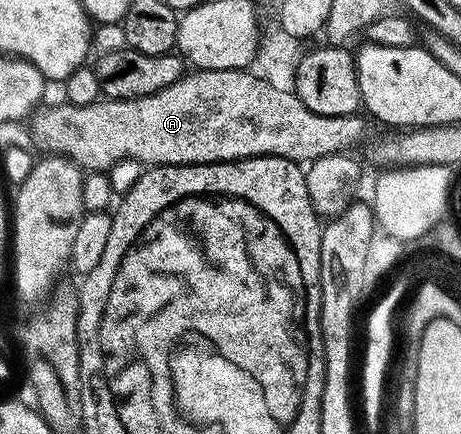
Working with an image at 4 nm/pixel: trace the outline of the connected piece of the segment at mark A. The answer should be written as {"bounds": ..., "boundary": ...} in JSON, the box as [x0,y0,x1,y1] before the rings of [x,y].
{"bounds":[33,69,365,172],"boundary":[[[244,69],[231,70],[194,70],[181,76],[173,84],[169,84],[162,91],[151,96],[141,96],[135,100],[99,99],[93,104],[71,105],[63,103],[63,106],[55,109],[42,108],[33,117],[35,129],[43,138],[45,151],[69,158],[76,162],[82,170],[90,172],[106,172],[115,163],[123,158],[135,158],[142,165],[152,167],[155,165],[183,166],[183,165],[209,165],[212,162],[240,161],[243,158],[253,157],[281,157],[298,163],[309,163],[321,156],[350,150],[351,146],[357,144],[365,133],[365,123],[358,114],[351,116],[323,116],[315,115],[299,98],[296,92],[276,90],[270,83],[257,77],[252,71]]]}

